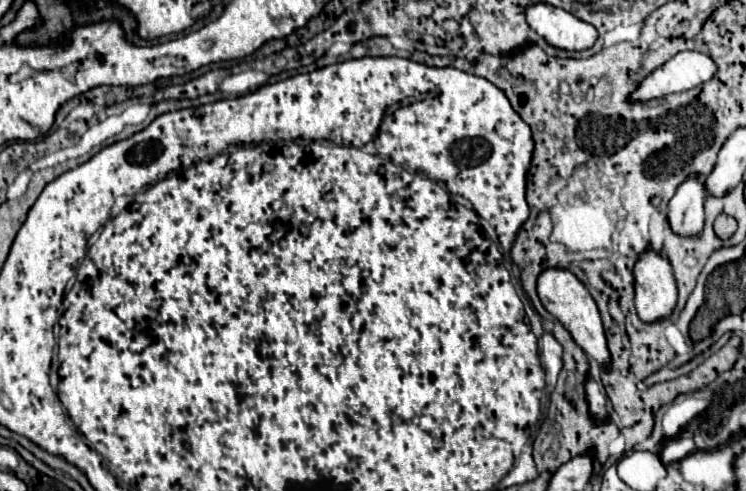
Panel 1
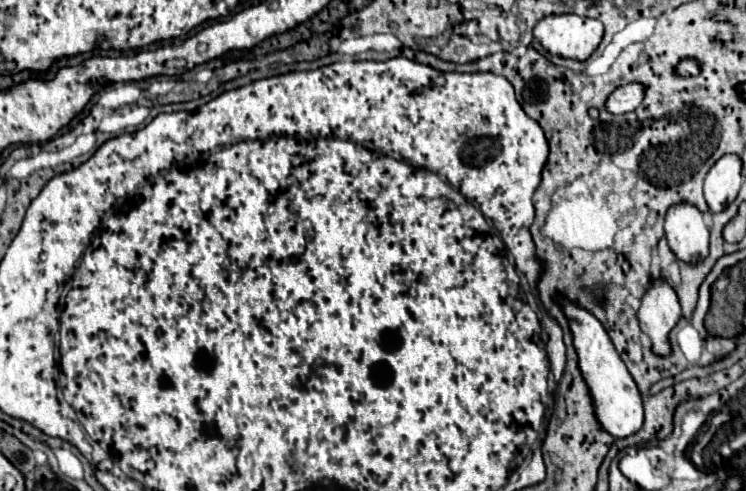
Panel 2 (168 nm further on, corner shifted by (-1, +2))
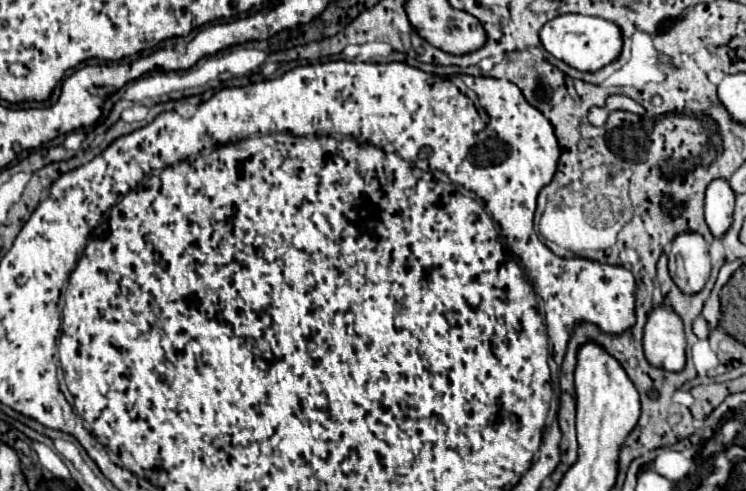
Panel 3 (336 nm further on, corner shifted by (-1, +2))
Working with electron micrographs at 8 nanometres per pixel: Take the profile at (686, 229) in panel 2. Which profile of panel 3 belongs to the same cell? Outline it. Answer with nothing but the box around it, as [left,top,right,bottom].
[668,232,710,294]

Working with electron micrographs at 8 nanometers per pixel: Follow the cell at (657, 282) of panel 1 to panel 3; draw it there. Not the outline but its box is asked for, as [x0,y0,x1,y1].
[644,306,686,372]

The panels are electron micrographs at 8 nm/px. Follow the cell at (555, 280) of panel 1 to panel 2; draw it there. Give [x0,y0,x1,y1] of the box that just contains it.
[556,296,644,438]

